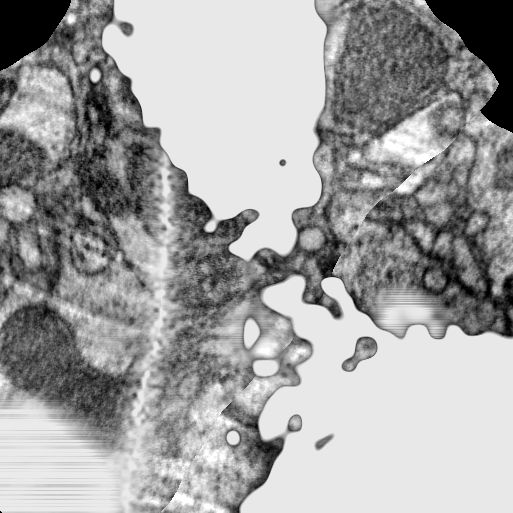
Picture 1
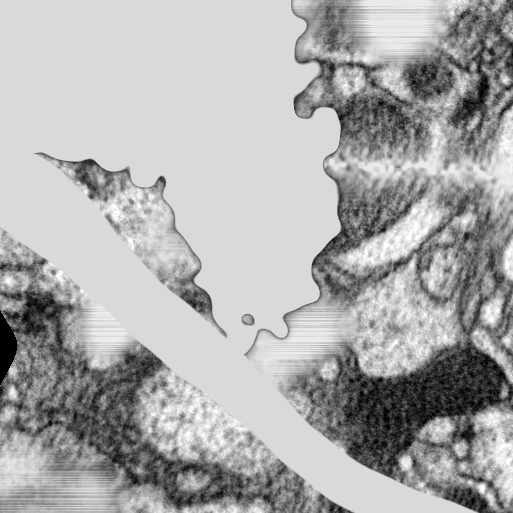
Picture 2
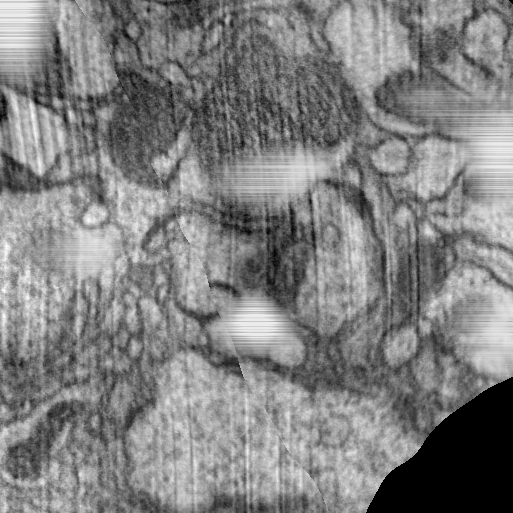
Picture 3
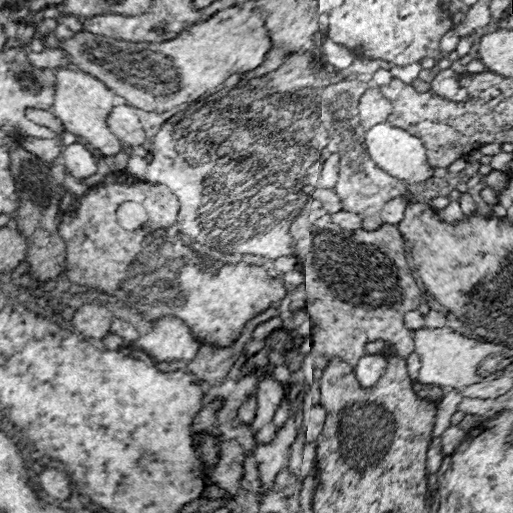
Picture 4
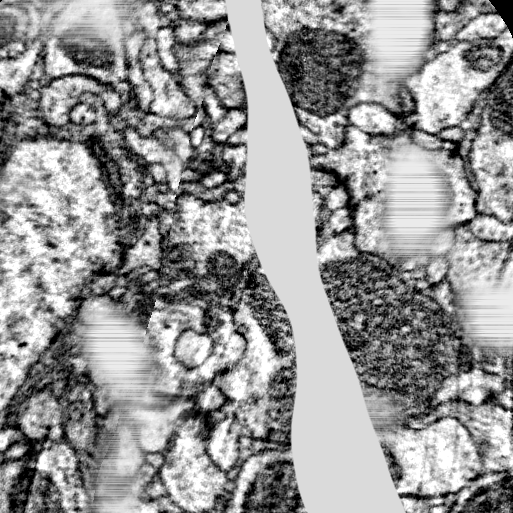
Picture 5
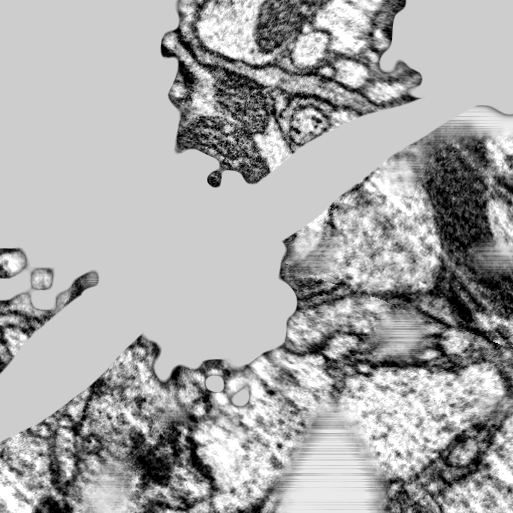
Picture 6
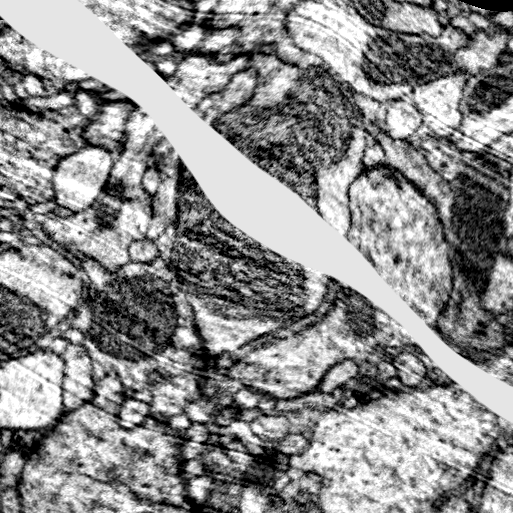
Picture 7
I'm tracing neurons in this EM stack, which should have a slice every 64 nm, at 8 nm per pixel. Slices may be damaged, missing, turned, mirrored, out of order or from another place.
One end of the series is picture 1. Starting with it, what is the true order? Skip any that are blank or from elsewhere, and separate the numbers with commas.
1, 2, 6, 7, 3, 4, 5

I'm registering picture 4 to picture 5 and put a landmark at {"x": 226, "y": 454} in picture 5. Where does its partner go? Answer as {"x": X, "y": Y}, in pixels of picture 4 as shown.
{"x": 126, "y": 118}

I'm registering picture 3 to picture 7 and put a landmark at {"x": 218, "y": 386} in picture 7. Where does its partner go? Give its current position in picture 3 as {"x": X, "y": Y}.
{"x": 157, "y": 246}

